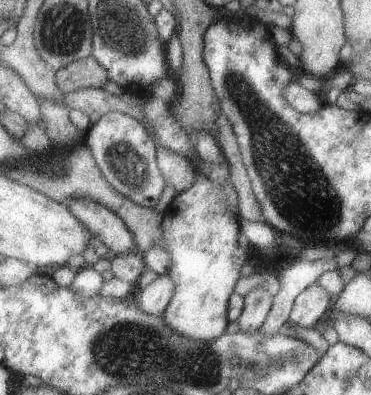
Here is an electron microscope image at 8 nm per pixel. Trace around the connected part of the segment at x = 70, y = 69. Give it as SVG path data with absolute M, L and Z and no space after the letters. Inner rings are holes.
M93 55L55 72L57 85L65 94L81 88L102 88L111 80L108 69Z

